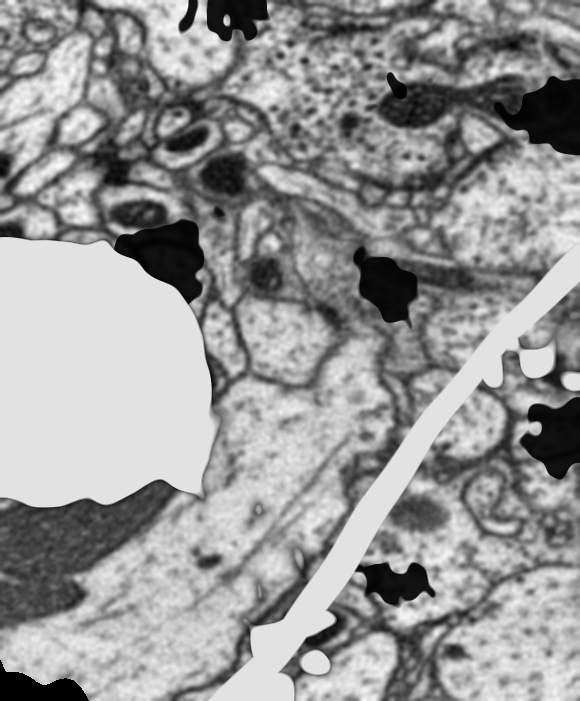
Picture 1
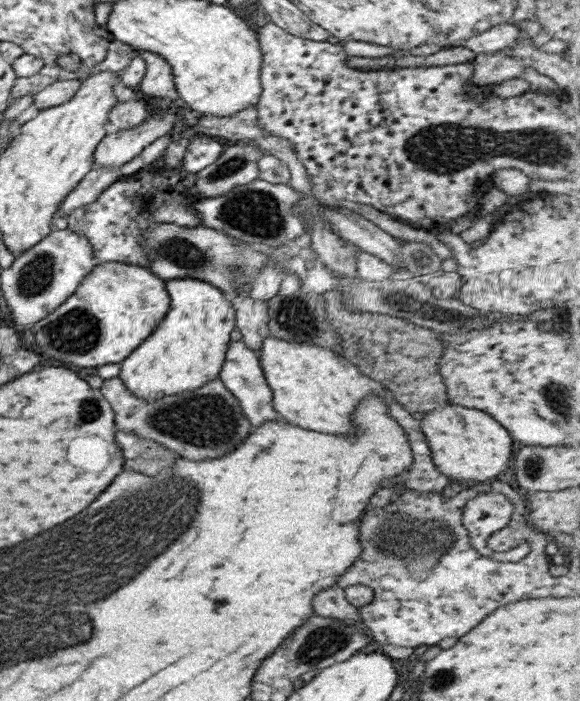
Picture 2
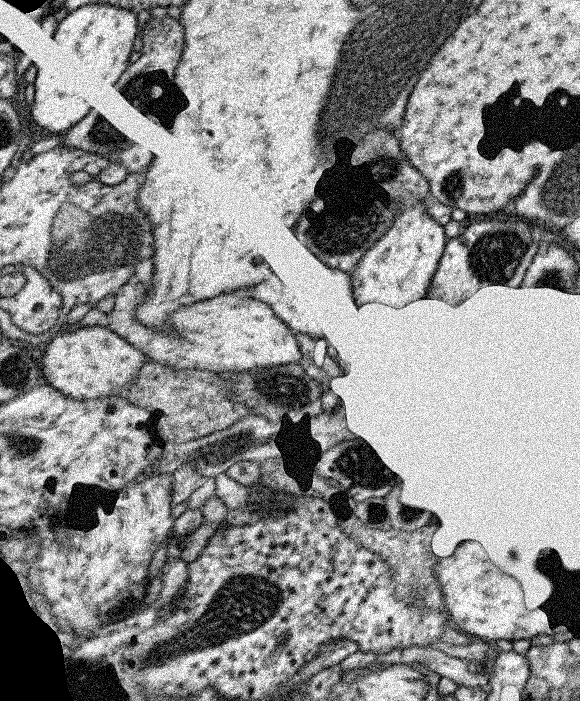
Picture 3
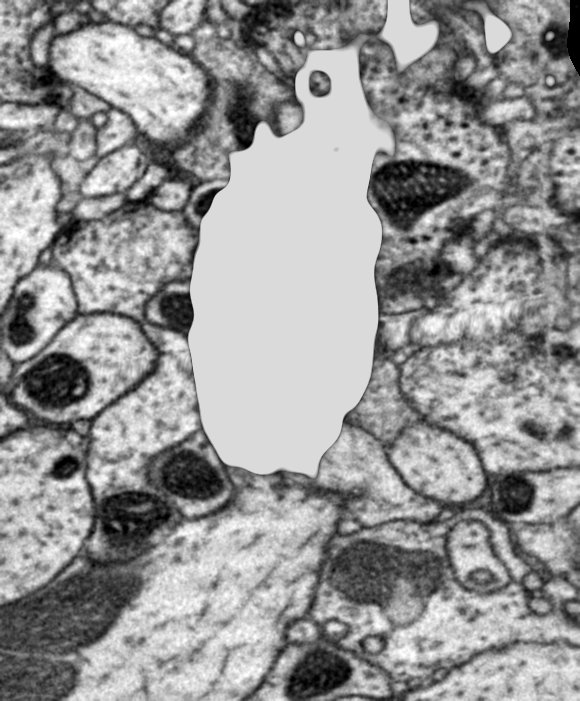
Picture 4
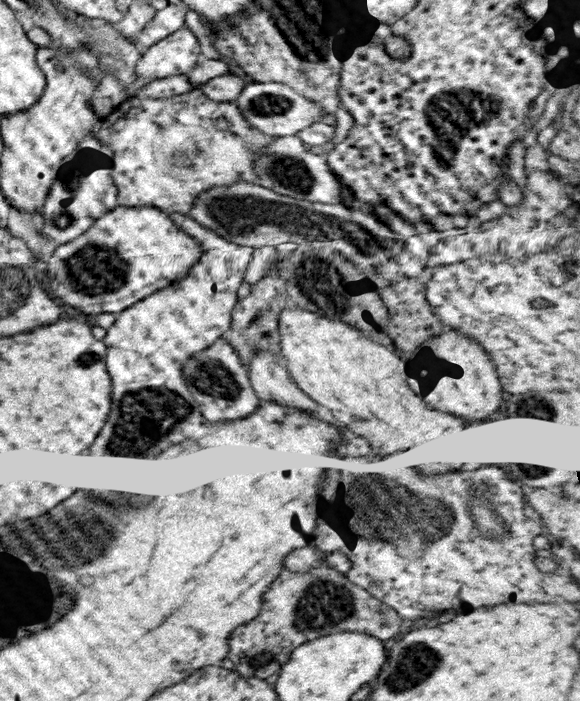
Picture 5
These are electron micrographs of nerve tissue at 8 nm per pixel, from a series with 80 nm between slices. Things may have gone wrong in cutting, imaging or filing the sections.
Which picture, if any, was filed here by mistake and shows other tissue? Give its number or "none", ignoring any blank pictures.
none

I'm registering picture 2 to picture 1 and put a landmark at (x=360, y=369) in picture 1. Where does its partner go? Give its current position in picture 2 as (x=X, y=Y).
(x=383, y=412)

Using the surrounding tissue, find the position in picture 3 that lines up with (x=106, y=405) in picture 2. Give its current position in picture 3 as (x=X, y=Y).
(x=441, y=200)

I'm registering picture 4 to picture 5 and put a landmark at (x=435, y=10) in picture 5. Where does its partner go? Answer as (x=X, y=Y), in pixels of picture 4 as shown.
(x=376, y=84)

